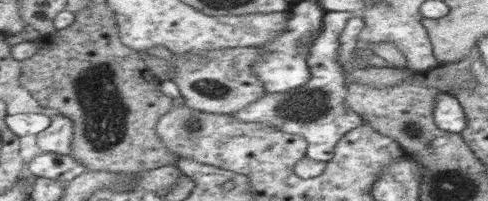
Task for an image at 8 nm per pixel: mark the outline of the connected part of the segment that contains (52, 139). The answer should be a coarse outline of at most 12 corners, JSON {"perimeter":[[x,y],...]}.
{"perimeter":[[61,113],[38,135],[44,152],[70,155],[75,127]]}

